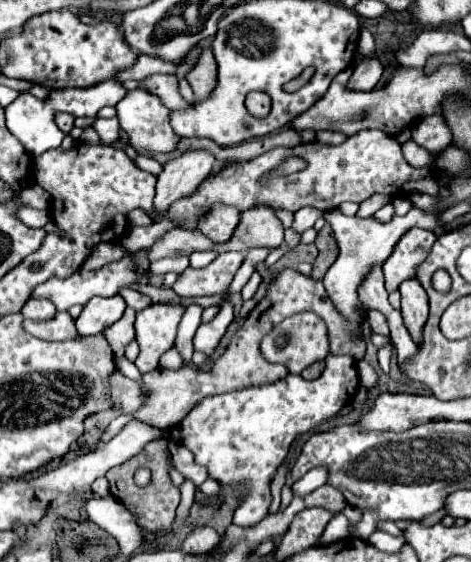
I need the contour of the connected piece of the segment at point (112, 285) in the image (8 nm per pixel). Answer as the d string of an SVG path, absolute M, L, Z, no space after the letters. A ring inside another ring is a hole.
M125 249L125 256L117 262L111 262L99 270L83 270L69 276L69 280L47 280L39 288L35 288L33 296L47 296L57 306L57 310L69 310L75 304L85 304L93 296L115 296L121 288L129 284L149 284L145 274L137 272L137 262L133 260L133 252Z

